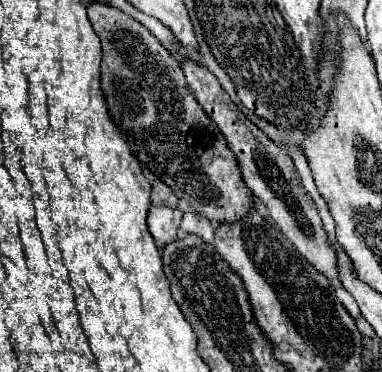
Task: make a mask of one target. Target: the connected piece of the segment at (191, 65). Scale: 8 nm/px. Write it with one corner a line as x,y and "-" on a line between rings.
180,60
180,64
182,64
182,70
186,74
190,92
200,100
206,114
218,124
220,132
226,136
232,152
236,154
240,168
242,168
242,174
244,174
244,182
248,184
252,194
266,204
266,208
270,210
272,222
298,248
298,252
310,264
314,264
314,268
318,268
332,284
336,284
338,282
336,254
330,248
330,244
326,242
328,236
326,236
326,230
324,230
322,220
318,216
316,204
312,202
312,198
304,190
292,158
238,110
238,106
222,90
218,78
208,68
204,68
192,60

